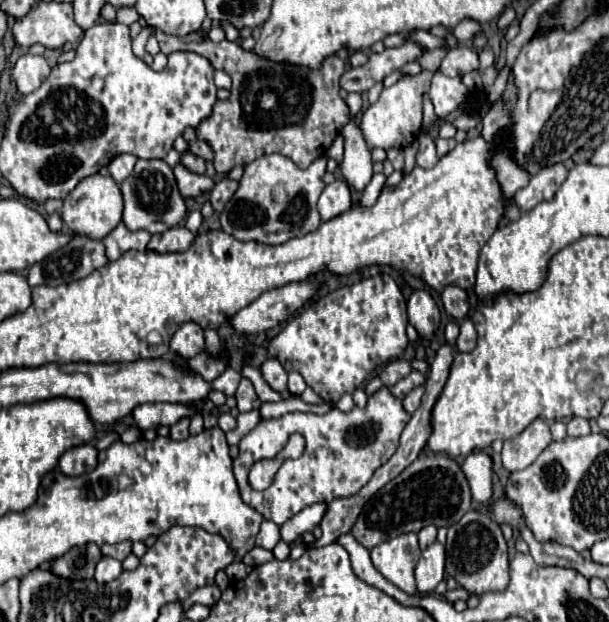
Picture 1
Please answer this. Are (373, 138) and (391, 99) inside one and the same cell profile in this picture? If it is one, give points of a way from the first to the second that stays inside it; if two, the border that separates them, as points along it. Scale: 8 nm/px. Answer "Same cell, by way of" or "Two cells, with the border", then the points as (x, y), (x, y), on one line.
Same cell, by way of (394, 126)

